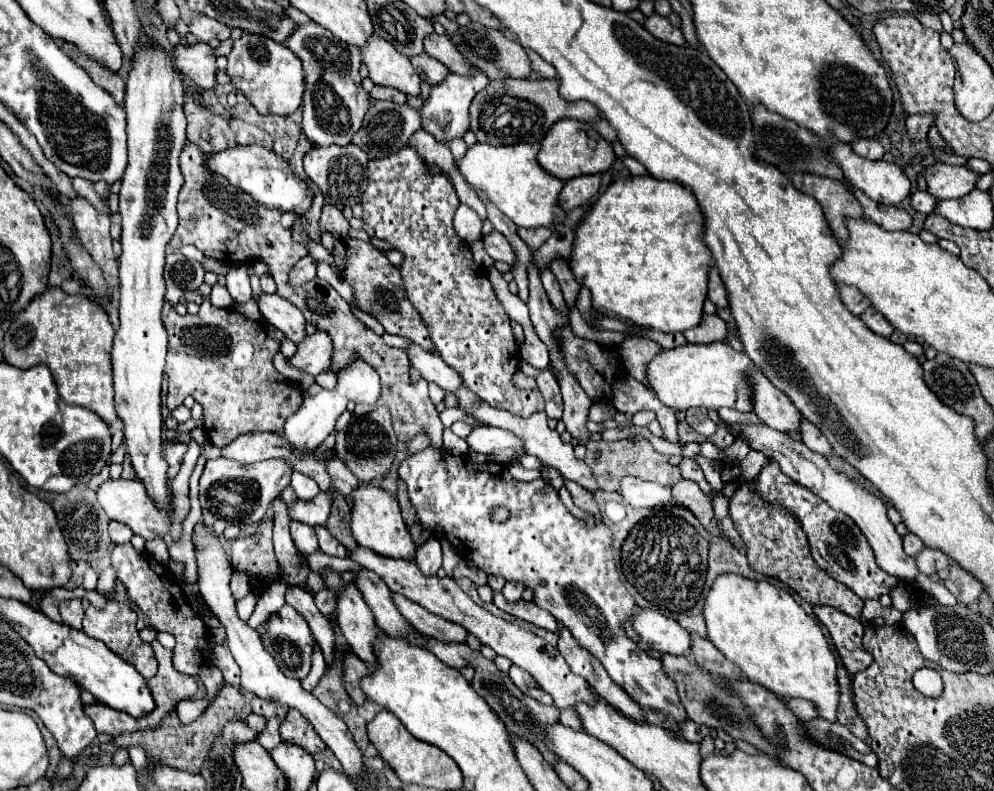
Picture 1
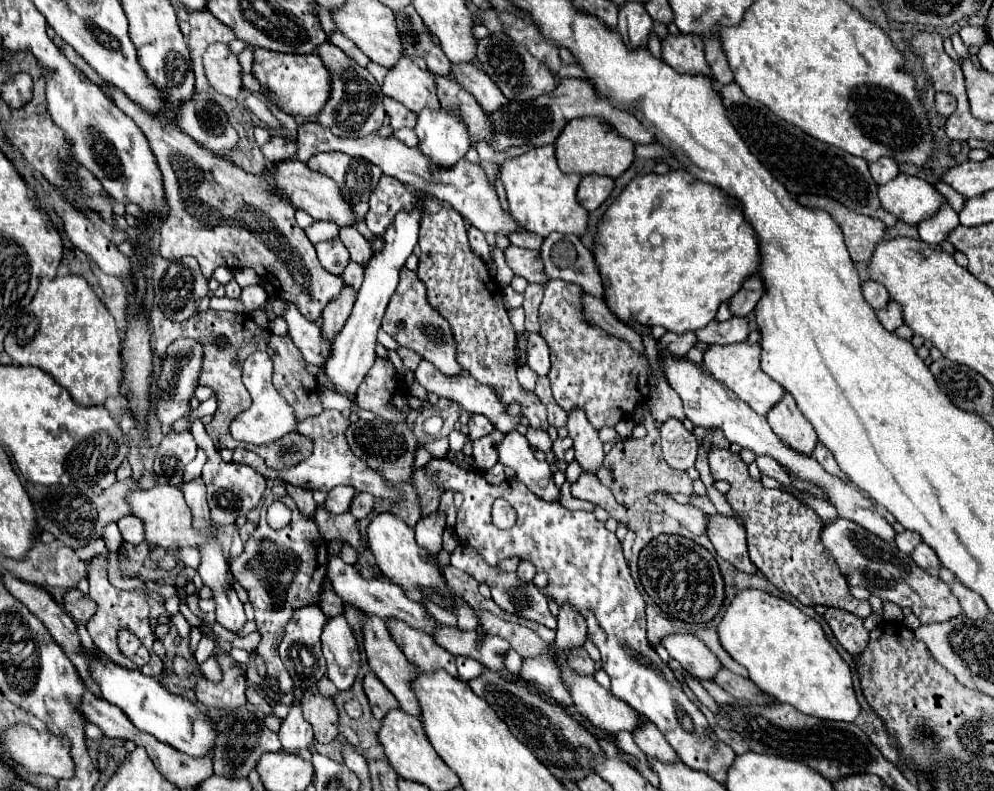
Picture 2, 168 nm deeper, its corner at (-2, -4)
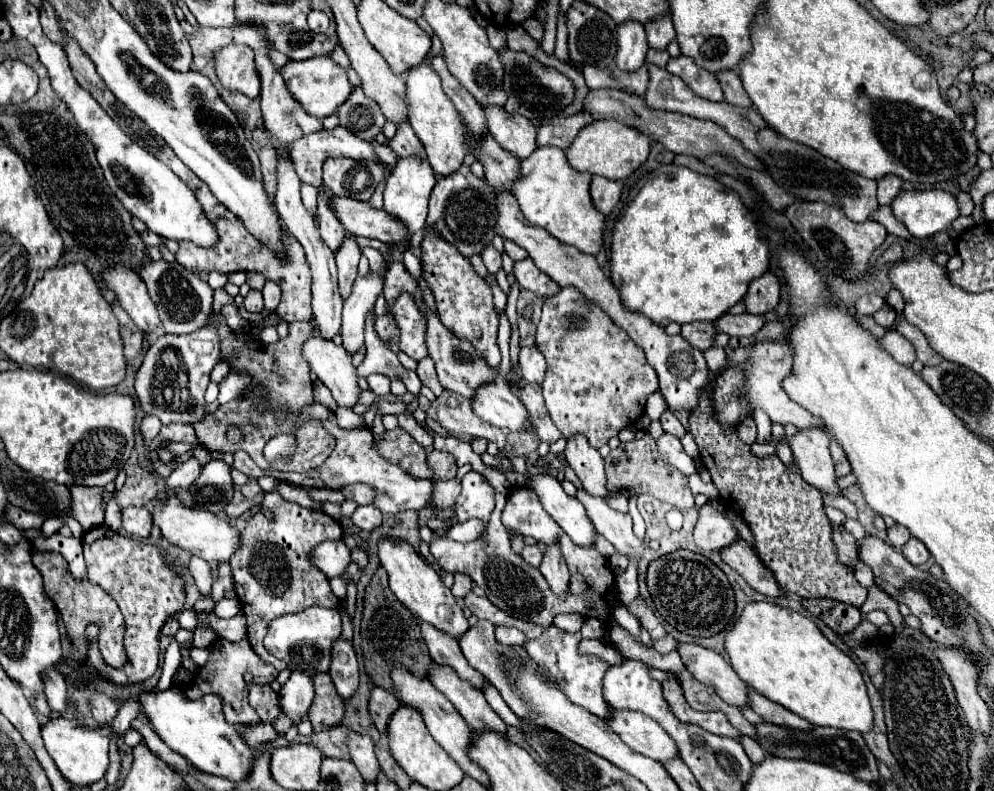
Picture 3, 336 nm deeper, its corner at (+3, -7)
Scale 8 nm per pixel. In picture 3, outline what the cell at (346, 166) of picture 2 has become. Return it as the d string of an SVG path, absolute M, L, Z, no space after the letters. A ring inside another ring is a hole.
M344 156L328 158L324 162L324 186L336 196L368 202L388 172L390 170L378 160L354 160Z

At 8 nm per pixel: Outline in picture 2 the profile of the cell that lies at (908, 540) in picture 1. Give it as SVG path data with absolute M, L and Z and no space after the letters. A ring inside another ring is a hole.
M903 531L903 533L899 533L899 535L895 537L895 545L899 547L899 551L903 551L903 553L907 553L907 555L911 555L911 551L913 551L919 543L921 543L921 537L919 537L917 533L913 533L913 531Z

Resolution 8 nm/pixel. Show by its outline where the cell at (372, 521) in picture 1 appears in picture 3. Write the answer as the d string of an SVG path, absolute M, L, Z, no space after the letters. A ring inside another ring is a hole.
M382 540L378 546L378 556L380 556L382 566L388 572L392 592L408 610L412 610L414 616L418 616L426 624L434 626L436 630L440 630L452 638L460 640L464 636L464 632L468 630L468 620L464 618L458 600L450 594L450 588L444 586L444 582L436 574L436 570L430 564L426 564L424 558L410 544L406 544L406 542L396 544L392 540Z

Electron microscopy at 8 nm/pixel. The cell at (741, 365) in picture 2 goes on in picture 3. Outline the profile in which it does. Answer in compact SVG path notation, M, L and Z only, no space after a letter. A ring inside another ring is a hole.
M758 342L754 346L748 348L726 348L730 366L740 366L746 372L746 394L744 400L750 404L750 410L754 412L756 408L762 408L770 420L784 424L794 424L798 430L806 430L806 428L822 428L824 430L824 422L818 416L812 416L806 408L802 408L800 404L792 402L788 398L788 394L782 388L782 380L786 376L792 374L792 348L788 342L776 344L776 342Z

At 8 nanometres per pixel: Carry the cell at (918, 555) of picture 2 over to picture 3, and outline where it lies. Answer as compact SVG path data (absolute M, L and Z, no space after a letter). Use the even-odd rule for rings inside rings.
M910 538L904 546L902 546L902 554L916 566L926 564L930 558L930 552L924 548L924 544L918 538Z

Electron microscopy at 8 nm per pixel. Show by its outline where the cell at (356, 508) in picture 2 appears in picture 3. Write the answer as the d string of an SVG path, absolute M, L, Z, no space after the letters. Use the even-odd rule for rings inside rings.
M358 506L356 512L352 514L352 522L360 528L360 530L374 530L378 526L382 526L382 512L376 506Z

